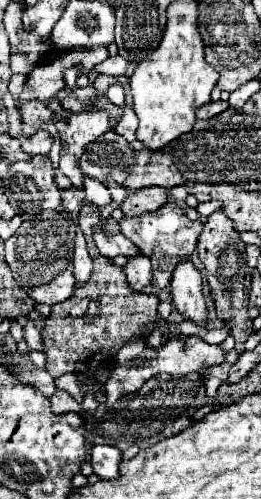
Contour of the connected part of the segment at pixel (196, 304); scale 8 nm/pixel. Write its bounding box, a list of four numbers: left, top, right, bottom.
[170,258,206,324]

